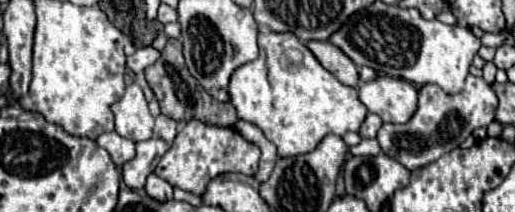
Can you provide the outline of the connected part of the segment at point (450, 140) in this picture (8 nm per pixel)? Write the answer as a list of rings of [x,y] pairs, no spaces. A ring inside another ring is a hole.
[[[471,74],[465,78],[461,94],[455,96],[447,96],[437,86],[425,84],[419,90],[419,106],[413,118],[407,124],[383,124],[377,132],[377,140],[387,156],[403,164],[407,170],[415,170],[445,156],[447,150],[459,146],[461,138],[465,140],[475,128],[489,126],[495,120],[497,104],[497,96],[491,86],[483,78]],[[439,134],[447,134],[447,142],[443,142]]]

